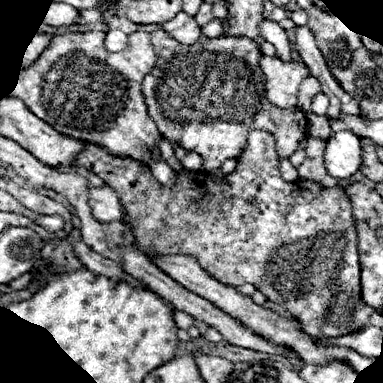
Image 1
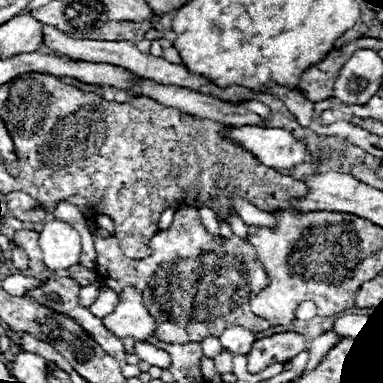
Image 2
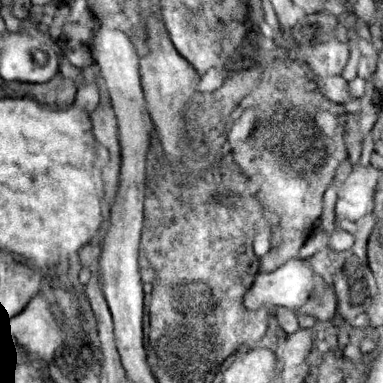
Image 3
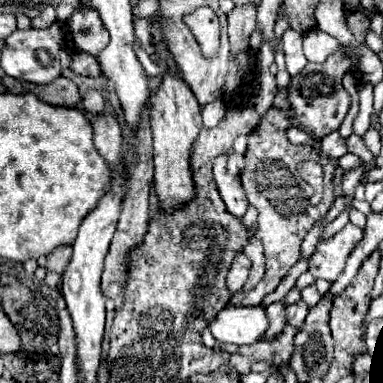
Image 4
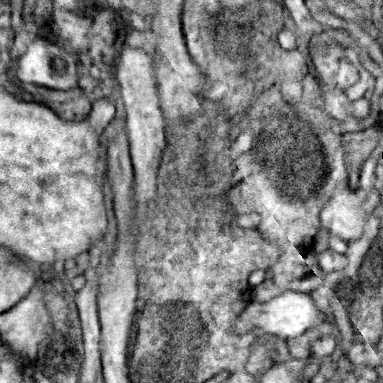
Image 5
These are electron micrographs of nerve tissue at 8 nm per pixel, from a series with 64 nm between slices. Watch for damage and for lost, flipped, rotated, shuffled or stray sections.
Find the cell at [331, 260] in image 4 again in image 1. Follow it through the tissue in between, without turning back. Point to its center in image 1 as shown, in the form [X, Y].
[284, 80]

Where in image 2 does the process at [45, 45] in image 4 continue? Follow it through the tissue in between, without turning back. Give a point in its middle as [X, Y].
[363, 75]

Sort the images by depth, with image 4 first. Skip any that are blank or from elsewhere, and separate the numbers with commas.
4, 3, 5, 2, 1

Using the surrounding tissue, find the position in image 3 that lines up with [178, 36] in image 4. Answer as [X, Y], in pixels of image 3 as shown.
[166, 14]

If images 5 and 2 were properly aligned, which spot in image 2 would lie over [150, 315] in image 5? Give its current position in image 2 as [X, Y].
[96, 110]

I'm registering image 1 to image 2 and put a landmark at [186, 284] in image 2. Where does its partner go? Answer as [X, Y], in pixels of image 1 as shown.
[225, 93]

